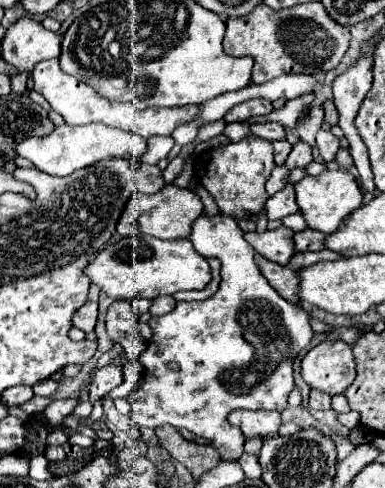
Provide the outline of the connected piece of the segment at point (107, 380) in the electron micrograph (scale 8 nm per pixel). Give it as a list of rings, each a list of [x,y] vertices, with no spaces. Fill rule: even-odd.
[[[106,365],[96,371],[92,387],[90,387],[90,399],[96,401],[104,395],[108,395],[114,387],[118,387],[124,381],[124,367],[122,365]]]

